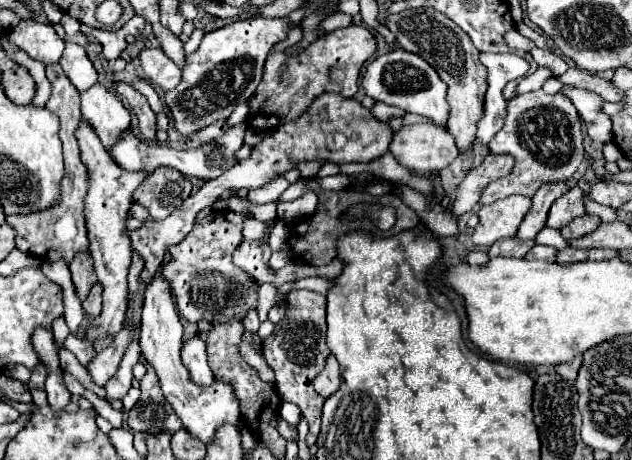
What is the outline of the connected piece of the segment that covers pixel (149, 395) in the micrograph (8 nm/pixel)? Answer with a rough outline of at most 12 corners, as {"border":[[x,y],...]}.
{"border":[[149,362],[141,398],[127,424],[135,432],[175,432],[181,420],[167,404]]}

